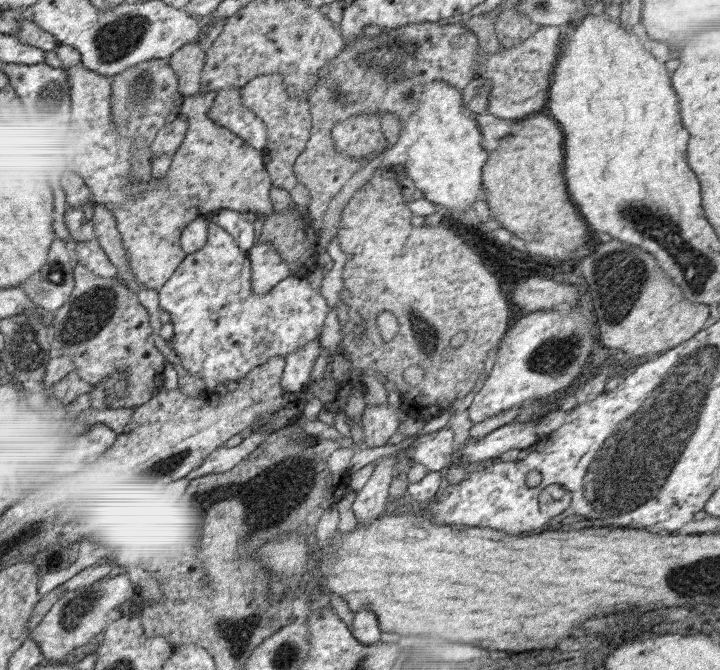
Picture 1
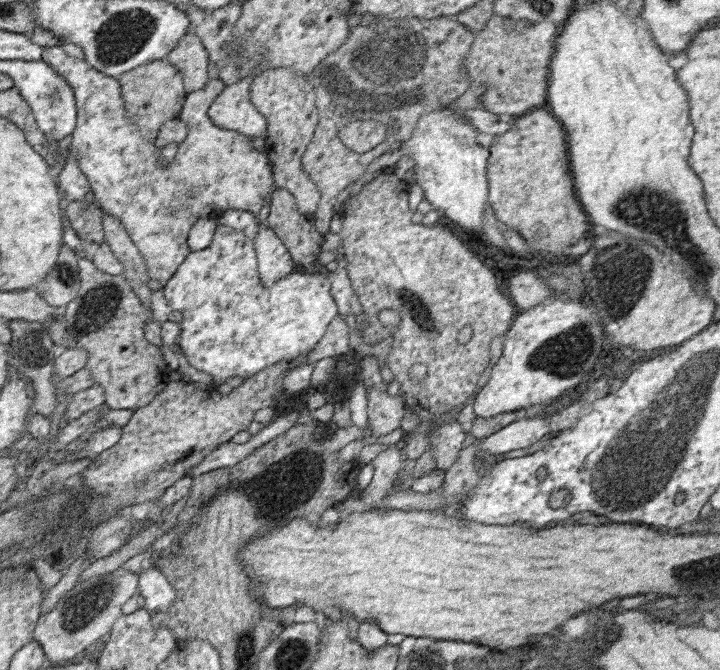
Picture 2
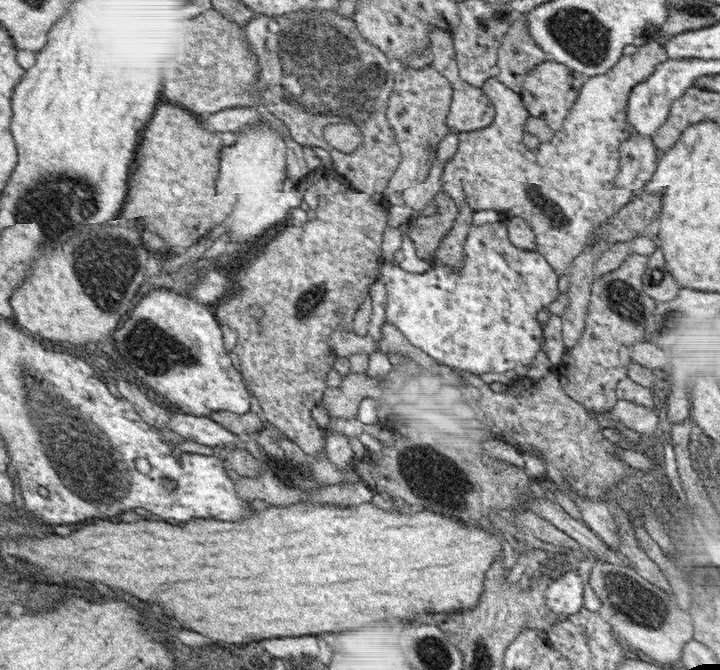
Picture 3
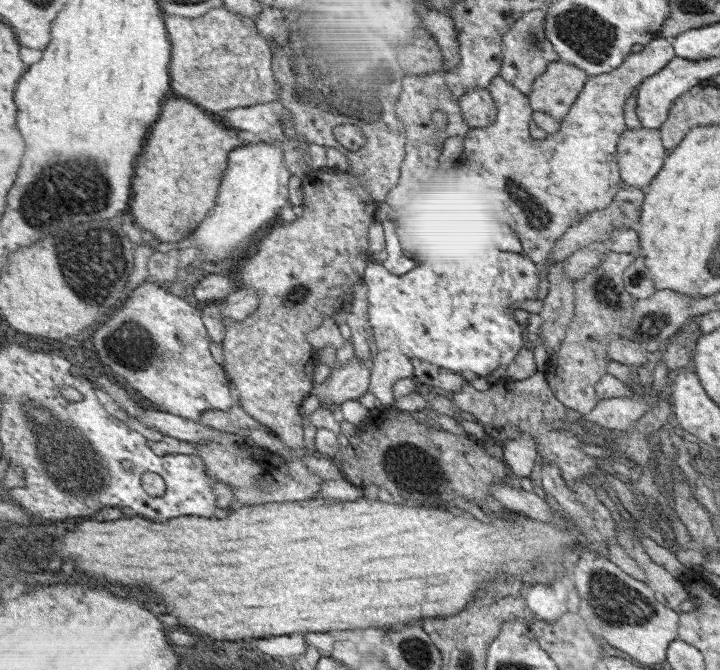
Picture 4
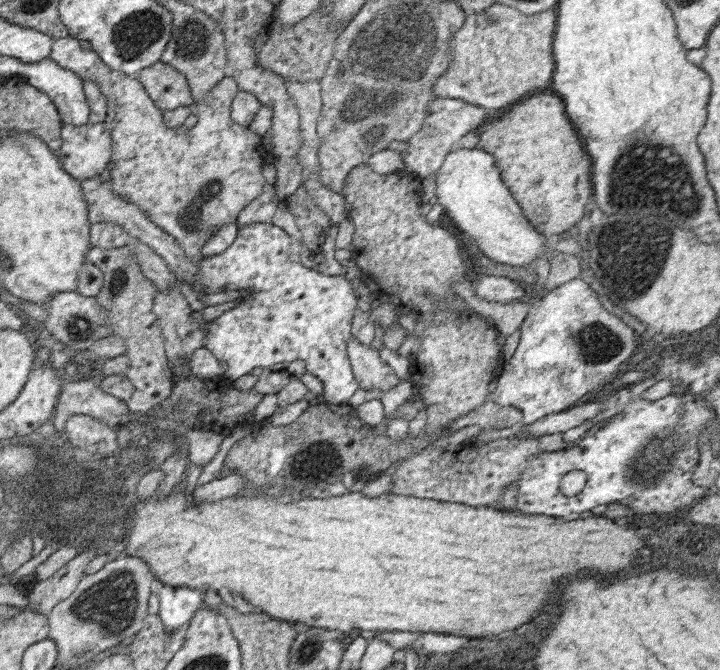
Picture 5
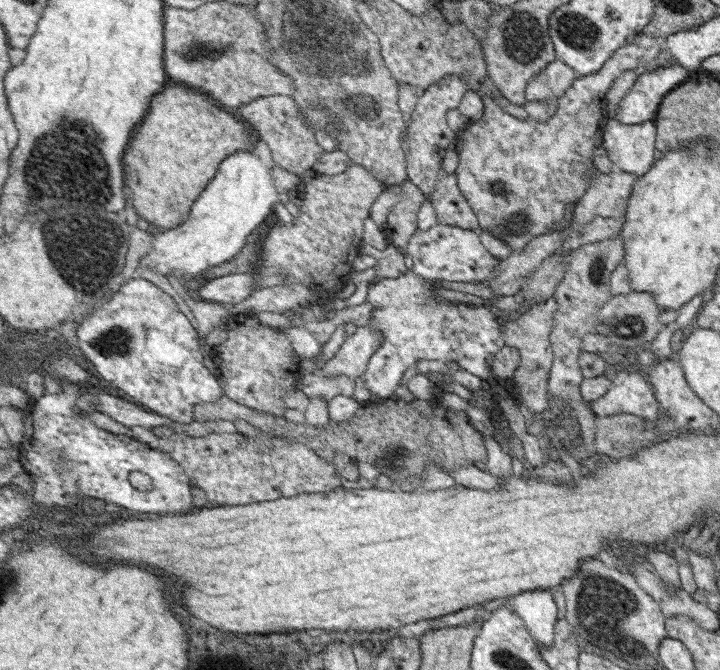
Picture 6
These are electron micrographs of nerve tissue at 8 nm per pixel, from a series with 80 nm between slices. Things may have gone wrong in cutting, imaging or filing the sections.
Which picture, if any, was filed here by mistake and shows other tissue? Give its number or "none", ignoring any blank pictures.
none

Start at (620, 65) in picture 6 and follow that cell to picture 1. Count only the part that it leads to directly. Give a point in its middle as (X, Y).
(213, 170)

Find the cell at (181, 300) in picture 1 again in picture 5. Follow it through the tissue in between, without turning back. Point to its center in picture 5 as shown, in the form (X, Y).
(294, 315)

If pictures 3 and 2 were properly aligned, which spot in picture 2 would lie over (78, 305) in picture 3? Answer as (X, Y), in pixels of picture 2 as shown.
(651, 306)

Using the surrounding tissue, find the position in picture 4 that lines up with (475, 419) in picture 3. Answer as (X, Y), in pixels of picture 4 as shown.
(465, 420)

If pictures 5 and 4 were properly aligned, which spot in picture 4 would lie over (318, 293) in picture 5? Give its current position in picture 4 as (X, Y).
(401, 293)

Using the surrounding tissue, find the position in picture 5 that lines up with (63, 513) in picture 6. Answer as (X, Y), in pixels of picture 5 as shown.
(656, 513)

